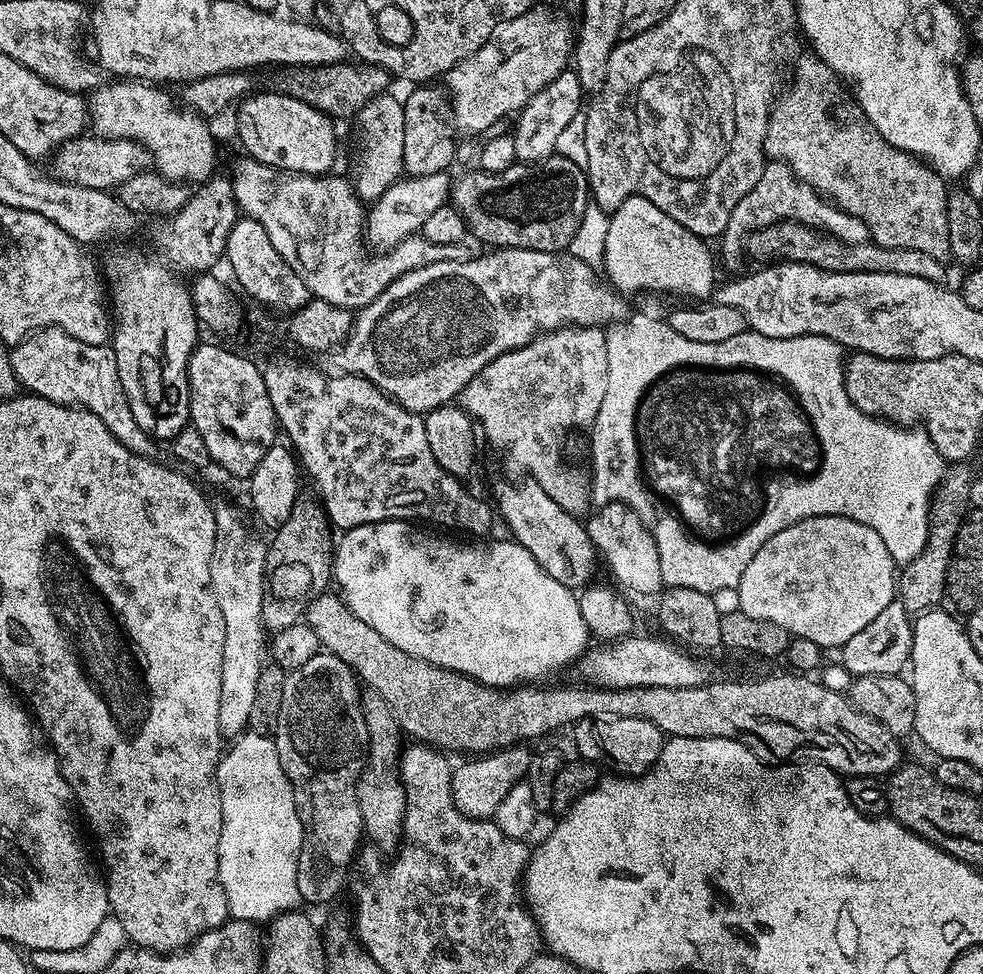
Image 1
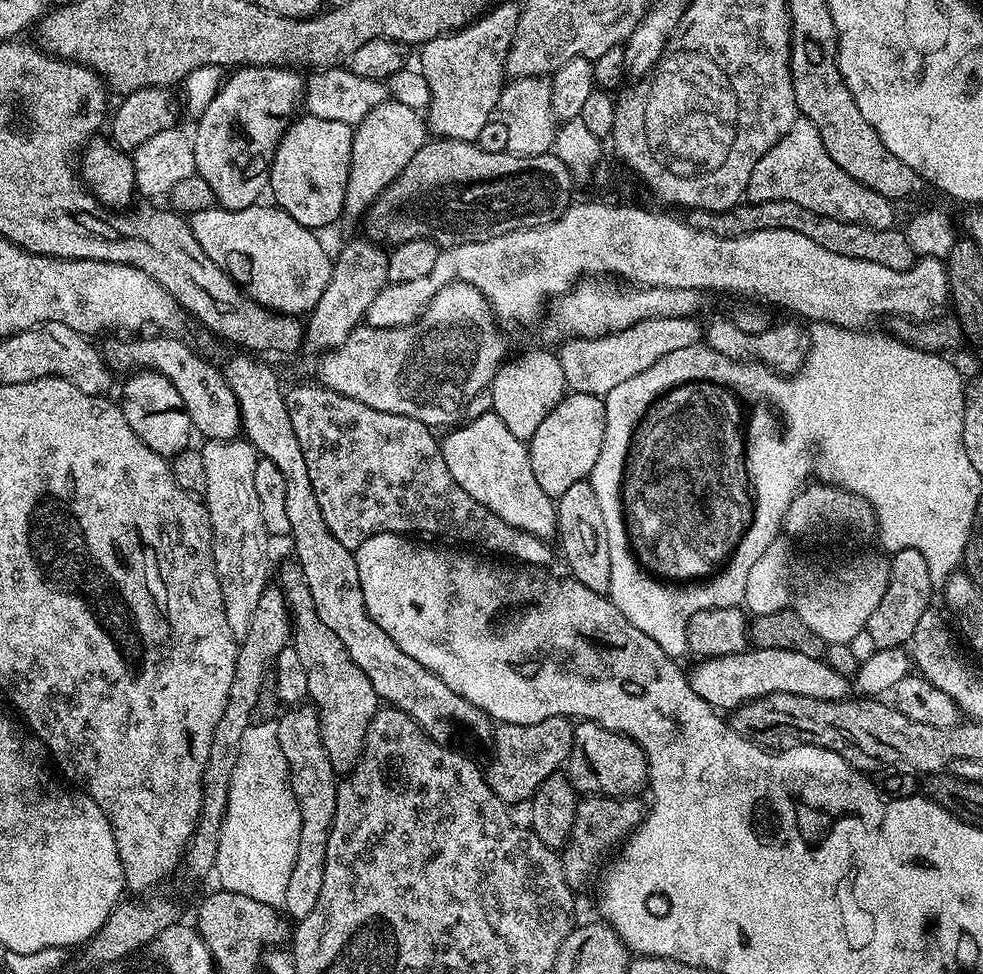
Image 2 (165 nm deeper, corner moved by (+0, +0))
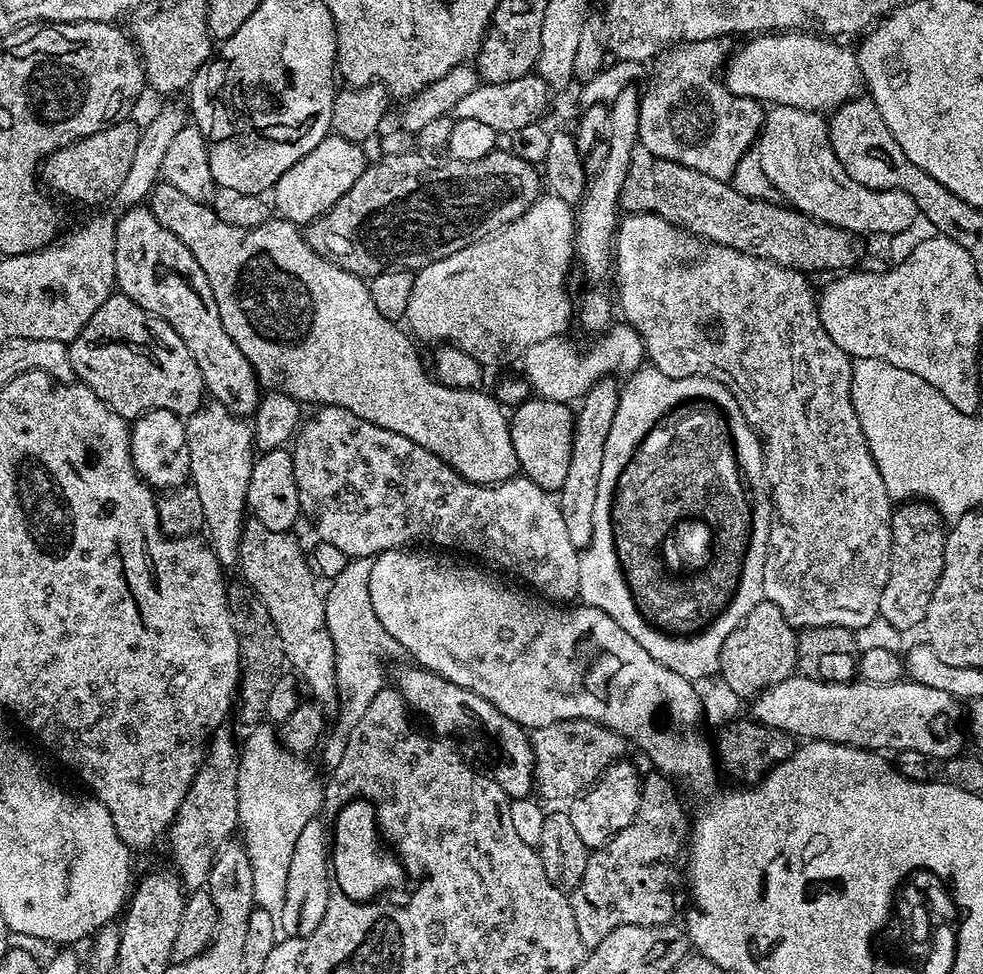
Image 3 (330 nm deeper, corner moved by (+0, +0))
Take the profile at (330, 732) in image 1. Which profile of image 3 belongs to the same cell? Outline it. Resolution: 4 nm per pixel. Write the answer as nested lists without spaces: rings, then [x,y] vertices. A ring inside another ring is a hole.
[[[317,818],[306,822],[306,826],[302,828],[302,834],[298,834],[298,842],[294,844],[294,855],[290,858],[290,875],[286,878],[286,903],[282,906],[282,914],[278,917],[278,928],[285,937],[290,936],[309,936],[318,930],[318,926],[322,926],[322,918],[326,918],[326,908],[334,891],[334,880],[330,875],[330,864],[328,868],[328,832],[324,829],[323,819]]]

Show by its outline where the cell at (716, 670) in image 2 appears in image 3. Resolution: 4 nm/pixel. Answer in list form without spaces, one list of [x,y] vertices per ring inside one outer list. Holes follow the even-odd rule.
[[[793,674],[787,676],[782,682],[772,684],[764,689],[751,701],[752,712],[751,719],[757,724],[764,724],[768,728],[774,729],[775,732],[786,732],[793,738],[807,738],[808,740],[829,740],[835,744],[850,744],[854,748],[866,748],[869,750],[888,750],[884,748],[892,748],[893,753],[901,752],[902,750],[918,750],[918,754],[926,754],[931,756],[933,761],[943,762],[949,760],[952,756],[961,755],[965,751],[964,736],[966,740],[966,732],[962,727],[962,704],[959,699],[952,697],[943,690],[936,690],[930,686],[920,685],[918,682],[909,678],[901,678],[895,680],[893,684],[871,684],[865,680],[856,678],[847,684],[842,682],[834,682],[833,680],[815,680],[803,674]]]

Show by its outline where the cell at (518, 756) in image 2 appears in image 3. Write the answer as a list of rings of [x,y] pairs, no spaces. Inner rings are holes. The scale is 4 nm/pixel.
[[[562,719],[529,733],[535,762],[533,787],[543,801],[566,802],[591,787],[601,773],[621,759],[628,750],[627,741],[616,731],[602,727],[596,720]]]

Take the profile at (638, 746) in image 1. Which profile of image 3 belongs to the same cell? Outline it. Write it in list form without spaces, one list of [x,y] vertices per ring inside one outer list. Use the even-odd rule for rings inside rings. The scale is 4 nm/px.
[[[621,758],[609,765],[591,787],[584,789],[582,794],[567,805],[566,811],[575,827],[575,832],[579,833],[579,837],[588,849],[600,848],[606,842],[610,842],[614,834],[626,830],[626,826],[634,822],[634,814],[638,814],[640,805],[641,787],[641,773],[636,773],[635,766],[628,761],[628,758]]]

